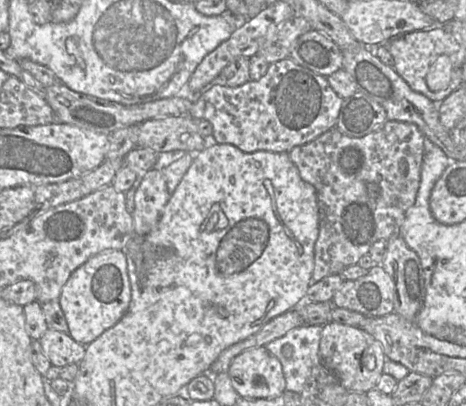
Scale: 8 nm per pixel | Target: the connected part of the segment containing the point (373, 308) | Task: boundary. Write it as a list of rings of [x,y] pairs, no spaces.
[[[375,265],[357,280],[344,280],[332,299],[334,307],[345,308],[365,317],[381,317],[394,312],[394,284],[381,267]]]

